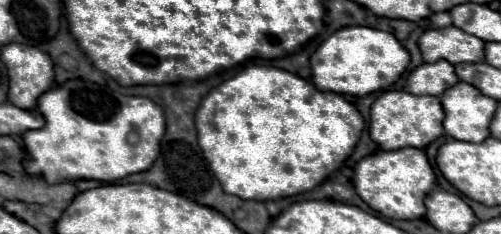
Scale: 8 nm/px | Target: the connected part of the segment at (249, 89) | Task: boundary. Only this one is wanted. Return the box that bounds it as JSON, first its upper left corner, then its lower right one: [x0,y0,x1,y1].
[195,65,363,201]

